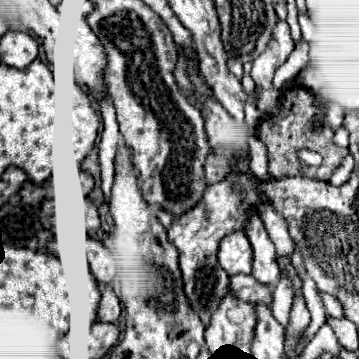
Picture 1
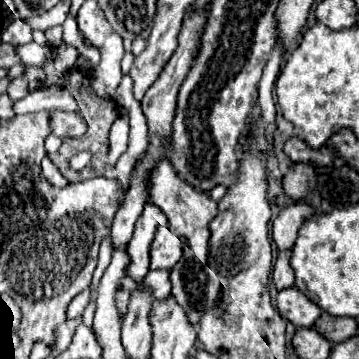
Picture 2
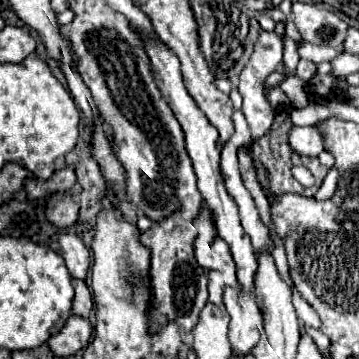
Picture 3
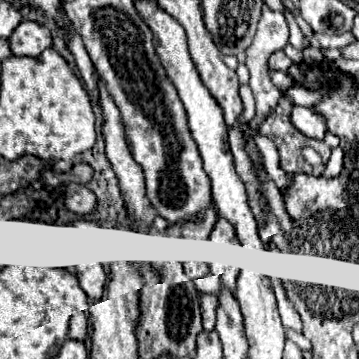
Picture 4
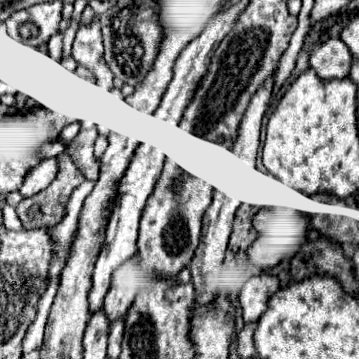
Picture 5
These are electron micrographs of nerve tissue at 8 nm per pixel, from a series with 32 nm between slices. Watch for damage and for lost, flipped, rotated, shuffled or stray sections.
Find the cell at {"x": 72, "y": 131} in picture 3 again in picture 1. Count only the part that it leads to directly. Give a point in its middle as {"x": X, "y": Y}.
{"x": 29, "y": 120}

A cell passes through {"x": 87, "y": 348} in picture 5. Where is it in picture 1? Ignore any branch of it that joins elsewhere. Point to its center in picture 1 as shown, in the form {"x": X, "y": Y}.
{"x": 266, "y": 342}

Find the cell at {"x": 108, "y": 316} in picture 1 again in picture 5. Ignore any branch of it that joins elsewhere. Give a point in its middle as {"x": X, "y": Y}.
{"x": 246, "y": 347}

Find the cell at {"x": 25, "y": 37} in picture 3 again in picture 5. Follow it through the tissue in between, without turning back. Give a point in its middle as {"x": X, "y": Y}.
{"x": 332, "y": 59}

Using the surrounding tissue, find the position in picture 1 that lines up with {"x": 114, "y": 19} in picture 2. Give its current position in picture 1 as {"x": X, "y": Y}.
{"x": 259, "y": 41}

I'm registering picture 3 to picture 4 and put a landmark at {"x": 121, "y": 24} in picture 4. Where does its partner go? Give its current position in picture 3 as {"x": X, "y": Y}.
{"x": 115, "y": 49}

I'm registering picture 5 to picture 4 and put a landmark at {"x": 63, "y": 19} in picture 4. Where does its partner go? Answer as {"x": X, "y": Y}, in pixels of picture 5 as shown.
{"x": 300, "y": 37}

